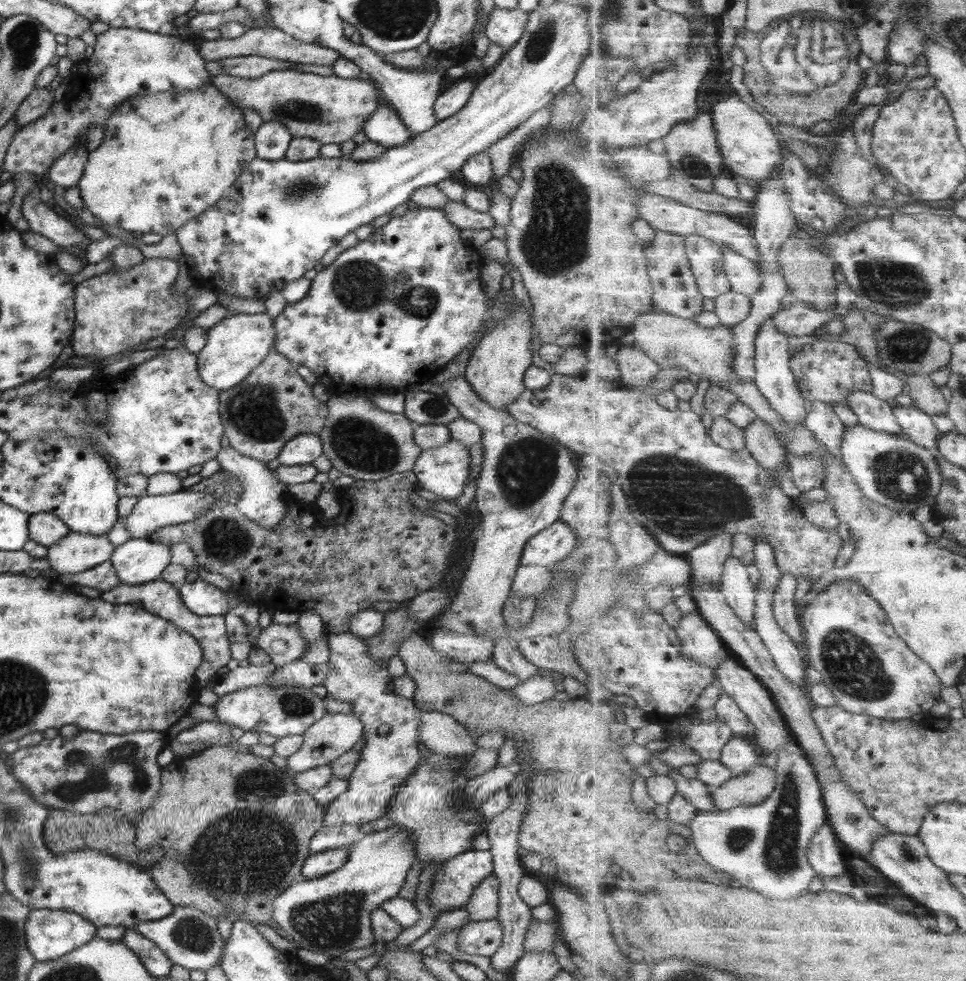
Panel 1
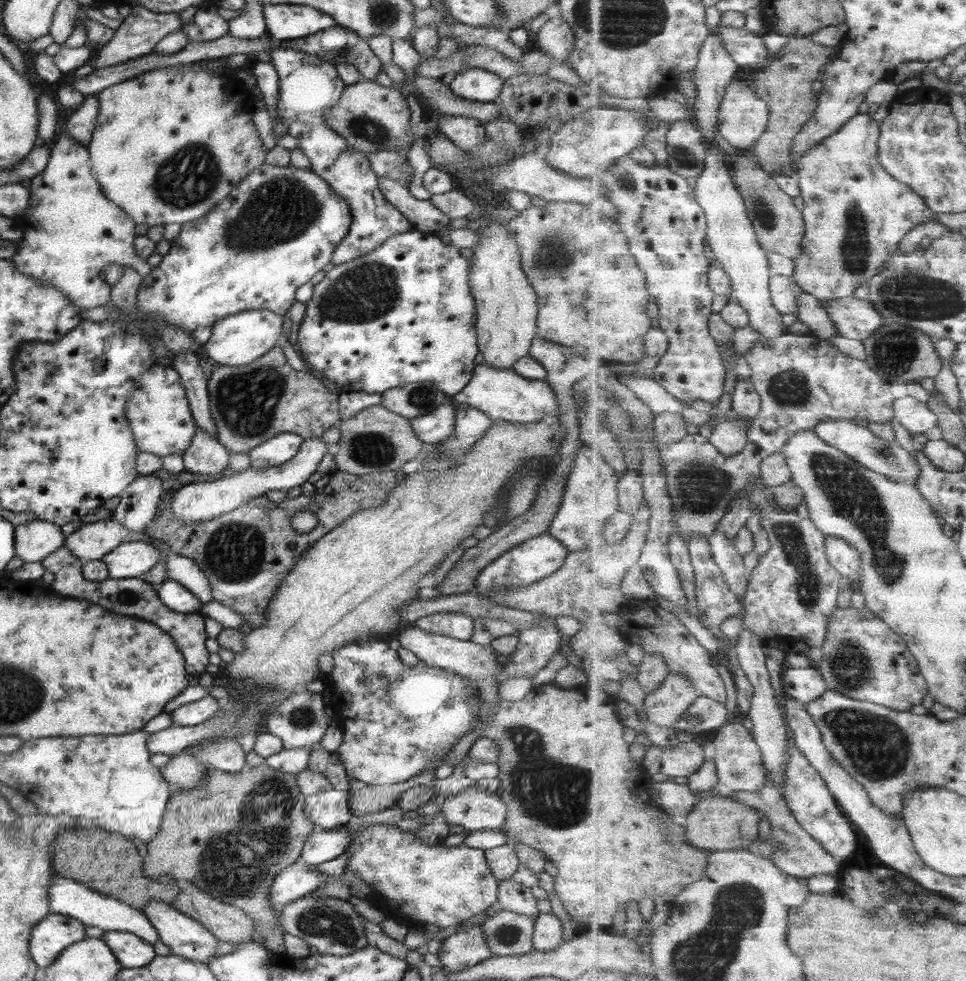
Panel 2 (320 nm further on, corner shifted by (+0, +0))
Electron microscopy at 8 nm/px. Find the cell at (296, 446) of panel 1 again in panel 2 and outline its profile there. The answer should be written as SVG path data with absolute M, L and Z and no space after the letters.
M279 433L261 442L259 446L249 450L249 466L251 470L265 470L279 466L293 458L301 446L303 438L297 434Z

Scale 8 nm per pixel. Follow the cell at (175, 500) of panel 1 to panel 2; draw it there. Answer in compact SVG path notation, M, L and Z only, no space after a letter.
M321 437L306 438L301 441L297 454L279 466L272 466L265 470L243 469L231 477L218 476L210 482L191 482L181 485L171 493L170 509L182 521L193 522L215 518L218 514L229 512L241 503L247 502L256 496L265 495L267 490L289 490L305 482L317 468L319 460L332 450L321 441Z

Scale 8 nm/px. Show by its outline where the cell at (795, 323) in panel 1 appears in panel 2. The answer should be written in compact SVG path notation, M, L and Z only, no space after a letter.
M855 296L836 298L830 300L827 306L827 314L838 328L838 334L845 338L854 338L862 342L867 341L887 321L877 312L872 301Z

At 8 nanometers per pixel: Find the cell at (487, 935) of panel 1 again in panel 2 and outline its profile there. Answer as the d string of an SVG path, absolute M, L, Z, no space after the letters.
M499 910L481 924L483 940L495 956L517 956L532 951L534 918Z

